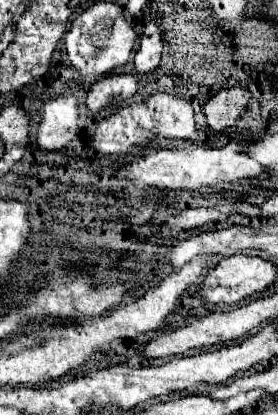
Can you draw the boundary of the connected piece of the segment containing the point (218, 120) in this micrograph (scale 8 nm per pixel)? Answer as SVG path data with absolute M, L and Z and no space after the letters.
M233 86L233 88L217 92L203 106L209 128L215 132L221 132L233 126L245 114L249 100L251 100L251 94L247 86Z

